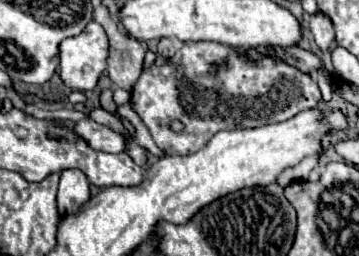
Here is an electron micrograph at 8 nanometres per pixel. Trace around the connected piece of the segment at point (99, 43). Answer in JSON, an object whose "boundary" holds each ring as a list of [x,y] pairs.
{"boundary":[[[88,23],[86,29],[60,43],[58,75],[62,83],[76,91],[92,91],[106,69],[106,33],[100,23]]]}

